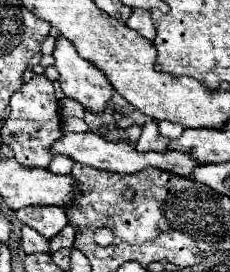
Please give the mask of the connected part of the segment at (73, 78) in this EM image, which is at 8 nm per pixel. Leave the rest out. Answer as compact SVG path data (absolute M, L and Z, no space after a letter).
M58 38L54 50L56 70L60 72L60 84L68 98L80 102L86 110L102 114L114 90L104 72L92 66L88 60L76 54L76 48L68 38Z

